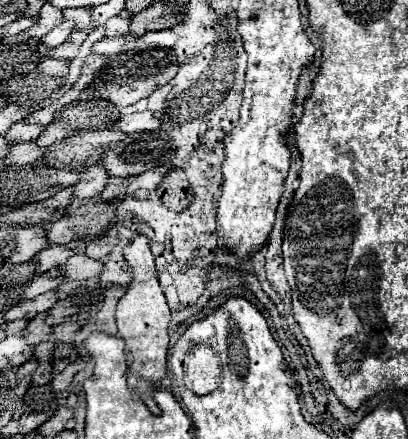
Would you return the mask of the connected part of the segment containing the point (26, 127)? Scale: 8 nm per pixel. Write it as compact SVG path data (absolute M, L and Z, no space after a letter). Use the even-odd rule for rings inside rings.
M18 122L18 124L12 124L12 128L6 132L6 138L16 140L16 142L30 142L30 140L36 140L44 130L46 130L46 126Z

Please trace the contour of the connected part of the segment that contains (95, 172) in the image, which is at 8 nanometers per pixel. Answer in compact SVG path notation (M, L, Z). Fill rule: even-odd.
M94 164L90 170L86 170L82 174L82 180L74 186L74 196L76 198L94 198L98 194L102 194L102 190L108 184L110 174L106 172L106 168L102 164Z

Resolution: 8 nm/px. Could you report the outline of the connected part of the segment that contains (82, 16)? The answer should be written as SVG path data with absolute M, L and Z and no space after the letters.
M90 8L64 10L64 20L74 20L76 22L76 30L94 30L98 26L90 16Z

